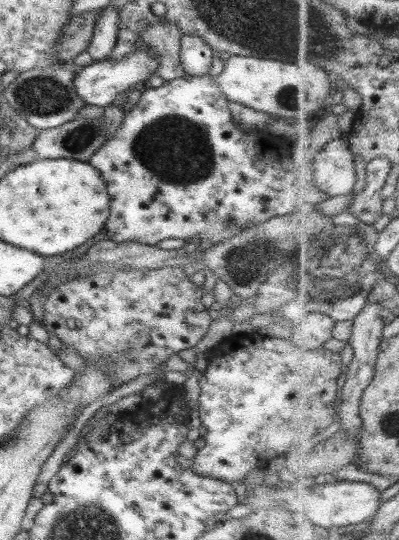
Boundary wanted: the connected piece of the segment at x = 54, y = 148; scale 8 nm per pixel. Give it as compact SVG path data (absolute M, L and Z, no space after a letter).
M77 117L59 127L38 131L31 149L35 159L68 159L87 163L110 133L102 117L85 120Z

